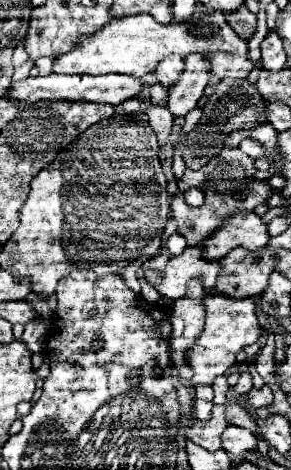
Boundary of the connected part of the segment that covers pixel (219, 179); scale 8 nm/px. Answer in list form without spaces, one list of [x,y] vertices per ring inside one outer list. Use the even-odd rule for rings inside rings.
[[[223,147],[223,151],[217,157],[213,157],[203,169],[185,171],[185,177],[179,181],[179,193],[175,195],[171,203],[171,211],[177,219],[179,233],[187,239],[189,245],[199,245],[211,231],[215,231],[215,227],[219,227],[219,223],[223,223],[235,211],[253,211],[259,203],[263,203],[269,197],[271,187],[267,181],[255,181],[255,179],[243,177],[253,173],[255,173],[253,159],[247,157],[241,149],[227,149],[227,147]],[[189,187],[201,187],[205,191],[203,207],[189,207],[185,203],[183,193]]]

